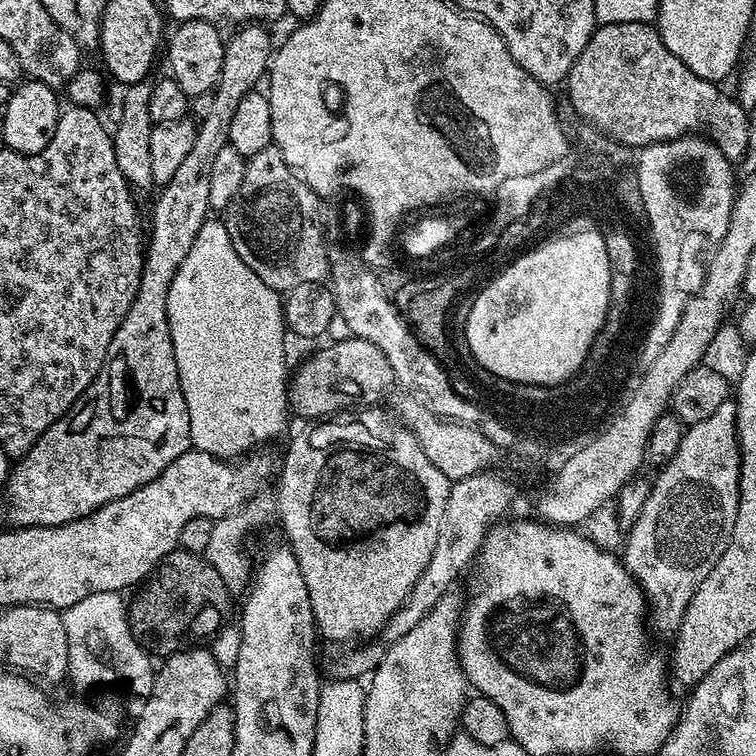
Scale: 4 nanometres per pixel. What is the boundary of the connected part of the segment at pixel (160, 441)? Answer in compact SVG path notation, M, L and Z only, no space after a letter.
M248 22L241 32L227 37L222 58L220 80L211 93L210 114L198 122L194 146L186 153L186 159L179 164L174 178L159 189L160 197L152 208L152 238L147 239L144 255L144 269L140 275L140 285L134 302L110 342L108 358L102 370L92 379L92 385L84 395L73 404L72 409L60 420L55 420L34 442L34 446L24 456L11 465L8 479L3 485L4 500L8 503L9 525L16 528L34 526L58 526L86 518L94 510L146 486L170 462L192 448L190 438L190 414L186 410L186 398L180 389L178 366L174 358L174 342L168 325L168 295L174 274L186 262L198 230L202 230L205 220L210 216L210 174L214 170L214 158L218 150L229 147L228 135L234 110L238 102L246 98L265 79L270 68L270 53L274 43L268 37L263 23Z

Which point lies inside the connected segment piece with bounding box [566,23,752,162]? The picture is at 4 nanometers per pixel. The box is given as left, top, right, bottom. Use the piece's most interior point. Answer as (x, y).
(627, 84)

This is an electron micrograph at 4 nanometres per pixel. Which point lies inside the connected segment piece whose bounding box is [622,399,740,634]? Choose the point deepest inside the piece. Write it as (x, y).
(689, 518)

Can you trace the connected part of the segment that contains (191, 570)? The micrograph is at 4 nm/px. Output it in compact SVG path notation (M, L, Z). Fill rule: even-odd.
M183 550L170 553L136 594L137 596L127 605L128 625L140 647L147 648L156 658L170 657L175 652L193 647L197 642L215 637L225 623L224 615L232 604L231 598L228 597L231 596L230 589L226 586L222 574L218 574L218 570L214 570L212 563L203 555Z

